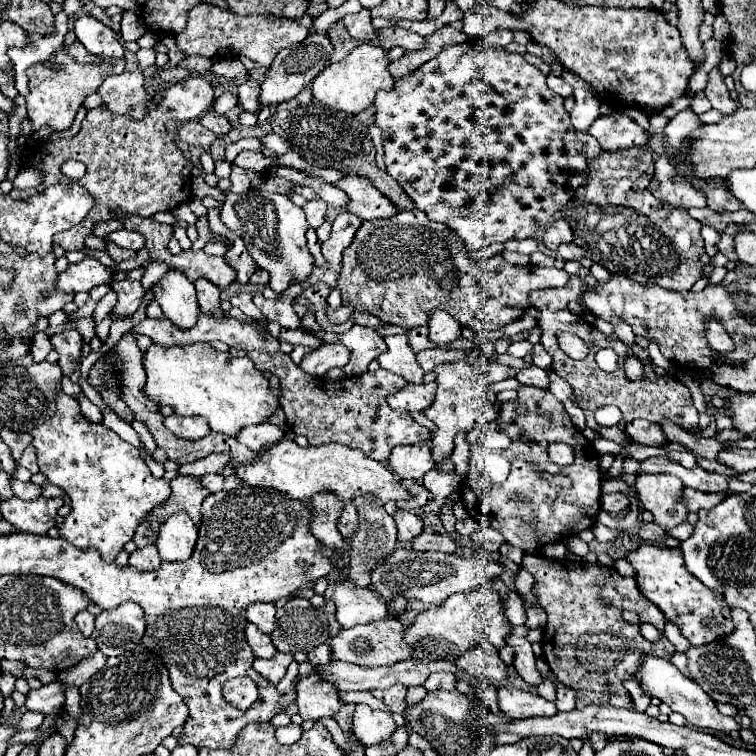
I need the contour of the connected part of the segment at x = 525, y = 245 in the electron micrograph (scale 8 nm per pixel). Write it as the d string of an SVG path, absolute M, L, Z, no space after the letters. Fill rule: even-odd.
M526 238L524 240L510 240L505 243L505 249L531 255L532 252L536 252L536 240L532 240L532 238Z

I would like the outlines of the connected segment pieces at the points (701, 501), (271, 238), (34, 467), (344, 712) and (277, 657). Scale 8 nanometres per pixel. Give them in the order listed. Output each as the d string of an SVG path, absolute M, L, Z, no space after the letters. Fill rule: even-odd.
M684 488L682 502L688 508L688 512L698 512L702 508L706 508L706 510L714 508L716 504L720 504L720 500L724 496L726 496L726 492L722 492L722 494L706 494L706 492L700 492L700 490L694 490L694 488Z
M248 190L242 194L230 192L226 194L220 214L222 222L244 240L254 262L270 272L270 288L274 292L280 294L290 284L306 280L314 270L314 258L306 248L306 216L288 196L266 190Z
M32 444L24 450L24 454L22 454L22 458L20 458L18 464L24 466L24 468L28 468L32 474L38 472L38 464L36 464L36 448L34 448Z
M342 704L340 712L334 716L334 720L340 724L342 730L346 732L352 732L352 710L354 710L354 704Z
M276 652L276 654L274 654L272 658L268 658L268 660L256 658L256 660L254 660L254 670L256 670L260 676L264 676L266 680L278 684L278 682L284 678L284 674L286 674L286 670L288 670L288 666L290 666L292 660L294 660L294 656L292 656L290 652Z

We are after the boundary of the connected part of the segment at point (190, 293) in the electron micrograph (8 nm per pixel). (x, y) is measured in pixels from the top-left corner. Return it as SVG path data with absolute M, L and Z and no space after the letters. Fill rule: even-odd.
M168 270L152 288L154 300L160 304L164 316L172 320L178 328L192 328L198 320L198 302L194 282L190 282L184 272Z

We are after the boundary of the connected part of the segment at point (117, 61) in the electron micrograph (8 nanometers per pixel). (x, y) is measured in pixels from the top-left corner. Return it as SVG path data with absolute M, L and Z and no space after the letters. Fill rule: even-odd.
M70 30L64 38L64 46L50 56L48 62L56 64L58 68L50 68L48 62L38 62L38 64L32 64L26 70L26 74L30 78L30 82L28 82L30 94L26 96L26 108L28 108L28 118L32 120L34 132L38 132L42 124L50 124L52 130L56 130L56 132L70 128L70 124L74 122L74 116L76 116L80 104L86 100L86 96L92 94L94 90L98 90L100 84L104 82L104 78L124 72L124 58L104 58L104 56L100 56L100 62L96 62L96 64L76 62L68 54L68 48L74 42L76 42L76 36Z

